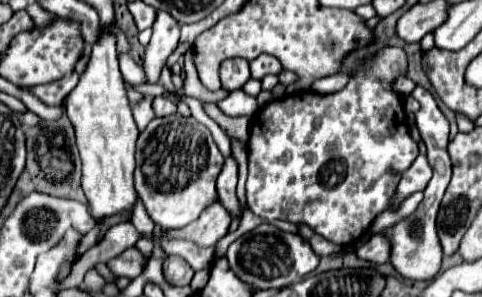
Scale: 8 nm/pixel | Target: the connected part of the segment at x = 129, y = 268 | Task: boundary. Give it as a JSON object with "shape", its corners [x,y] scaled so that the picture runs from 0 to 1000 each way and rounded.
{"shape":[[[280,832],[261,838],[251,859],[226,875],[220,892],[243,929],[278,939],[299,906],[301,869]]]}

